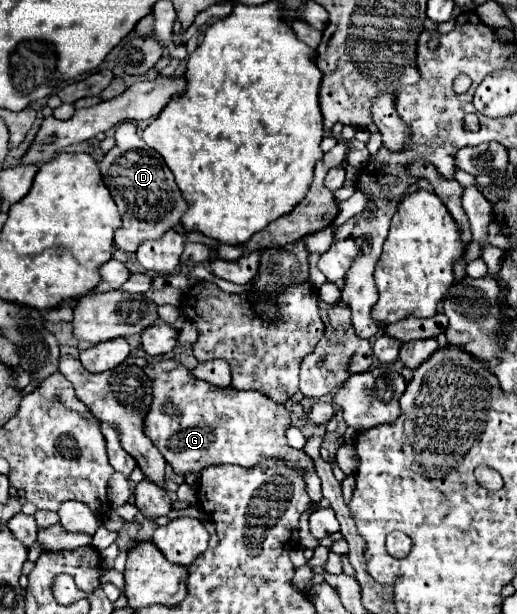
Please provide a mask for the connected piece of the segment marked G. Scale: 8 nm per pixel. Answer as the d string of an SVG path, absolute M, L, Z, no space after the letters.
M176 360L150 362L144 372L154 382L154 402L144 422L144 432L152 444L162 452L176 474L198 472L212 464L238 464L252 468L266 458L280 458L306 470L306 490L312 502L322 500L320 478L314 472L312 460L294 450L286 442L286 428L290 426L290 412L284 404L276 404L270 396L256 390L236 390L232 386L218 388L190 374L186 366Z

